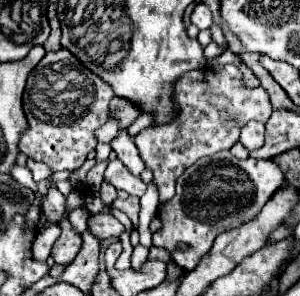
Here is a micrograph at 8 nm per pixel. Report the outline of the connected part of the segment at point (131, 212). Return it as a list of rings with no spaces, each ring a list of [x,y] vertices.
[[[129,196],[128,199],[116,199],[112,203],[118,211],[126,213],[132,221],[134,227],[138,227],[138,213],[140,213],[140,199],[134,196]]]

